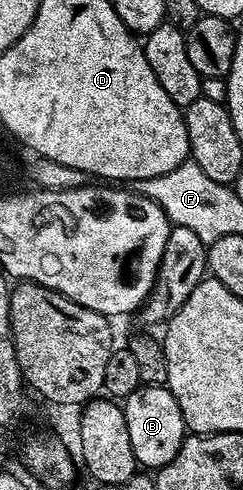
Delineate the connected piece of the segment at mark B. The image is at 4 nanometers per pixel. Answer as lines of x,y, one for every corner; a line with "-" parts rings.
144,384
137,387
122,400
130,446
134,446
134,458
141,469
159,470
174,458
174,454
178,454
184,441
186,429
182,410
167,386

